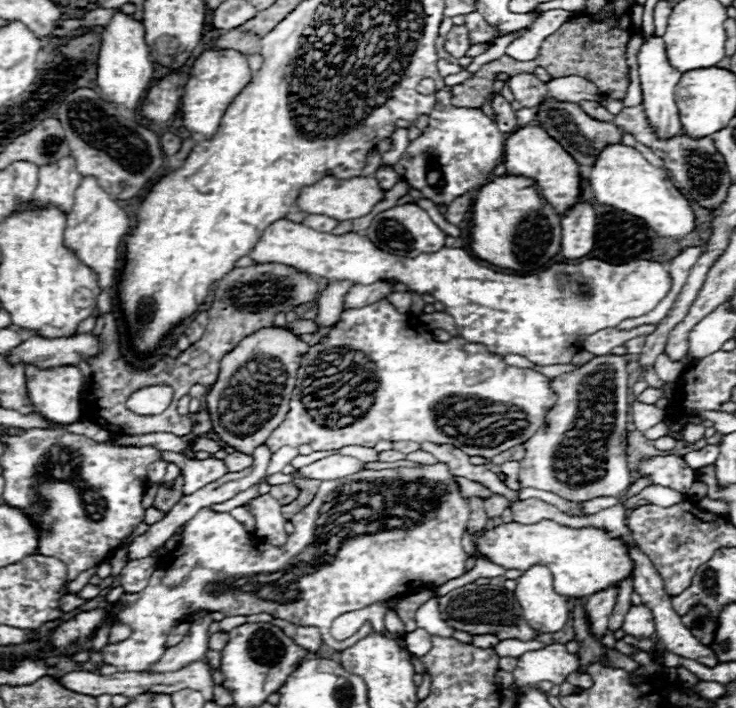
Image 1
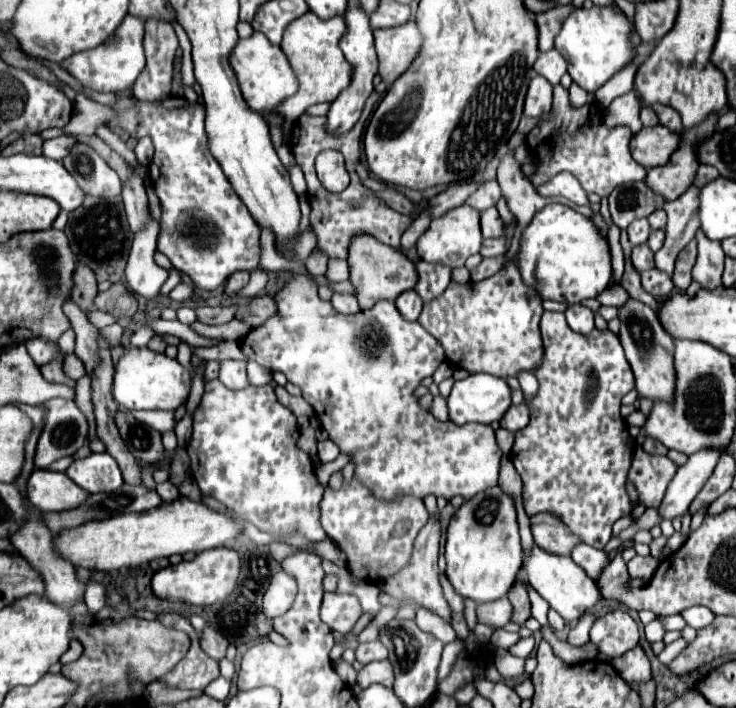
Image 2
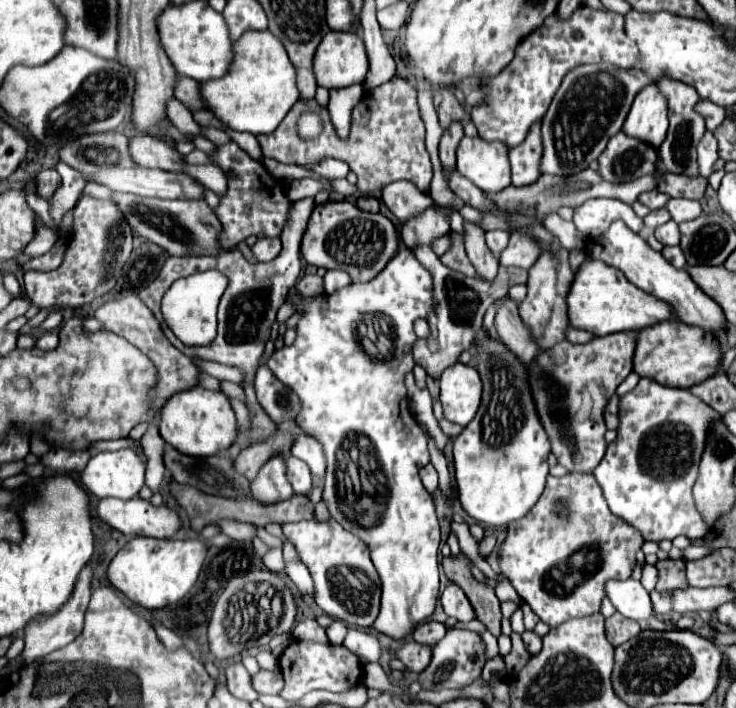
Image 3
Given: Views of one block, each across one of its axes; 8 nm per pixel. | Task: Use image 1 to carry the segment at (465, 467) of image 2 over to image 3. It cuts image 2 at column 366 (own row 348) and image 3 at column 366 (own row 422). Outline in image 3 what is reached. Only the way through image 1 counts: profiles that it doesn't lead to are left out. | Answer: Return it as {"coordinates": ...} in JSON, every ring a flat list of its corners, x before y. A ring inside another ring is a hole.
{"coordinates":[[402,248,396,258,392,258,392,262,388,262,388,266,376,274,376,278,372,278,372,282,356,282,346,286,344,290,338,290,334,296,312,296,312,298,304,298,298,296,296,300,308,300,304,302,304,306,300,310,304,310,304,318,298,322,298,338,294,340,292,346,282,348,280,352,274,352,272,358,268,360,268,368,286,384,290,386,302,400,302,412,298,414,296,422,298,426,302,426,304,430,308,430,310,434,316,436,316,440,322,442,324,452,326,452,326,460,328,460,328,470,326,470,326,484,324,484,324,500,328,504,328,510,332,514,332,518,336,518,346,530,350,530,352,534,356,534,358,538,362,538,372,554,372,562,380,574,382,580,382,606,380,606,380,614,376,618,376,622,372,624,374,630,394,638,394,640,404,640,412,634,412,630,416,628,416,624,420,624,422,620,430,618,430,614,436,608,436,600,440,593,439,579,439,552,441,542,441,531,436,520,436,512,434,512,434,504,432,504,432,496,426,492,426,488,420,482,418,470,422,466,426,466,430,462,428,456,428,438,424,436,424,432,420,430,416,418,410,412,408,406,408,394,406,394,406,386,404,386,404,374,410,372,414,368,414,358,412,358,412,344,416,342,416,334,414,334,414,320,416,318,428,318,430,306,432,306,432,276,428,274,428,270,424,270,420,266,420,262,414,258,414,254,408,248]]}

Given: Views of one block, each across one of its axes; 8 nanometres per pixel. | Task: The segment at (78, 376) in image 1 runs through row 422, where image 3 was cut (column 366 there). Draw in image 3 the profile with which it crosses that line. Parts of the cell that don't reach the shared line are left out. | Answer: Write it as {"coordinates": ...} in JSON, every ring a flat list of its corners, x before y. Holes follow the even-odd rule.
{"coordinates":[[328,32,316,50,316,82,326,90,362,84,368,56,360,32]]}

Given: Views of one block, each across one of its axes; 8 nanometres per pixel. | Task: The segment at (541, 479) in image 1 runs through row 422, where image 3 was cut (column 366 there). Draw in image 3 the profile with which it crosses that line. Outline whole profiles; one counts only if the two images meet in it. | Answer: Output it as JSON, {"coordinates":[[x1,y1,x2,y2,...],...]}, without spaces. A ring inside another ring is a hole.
{"coordinates":[[312,518,282,524,282,530,284,536,296,546,300,560,312,574,316,586,316,604,336,620,356,624,356,628,370,628,380,610,380,578,370,560,368,546,352,532,344,530,340,522,334,522,334,518,324,522]]}

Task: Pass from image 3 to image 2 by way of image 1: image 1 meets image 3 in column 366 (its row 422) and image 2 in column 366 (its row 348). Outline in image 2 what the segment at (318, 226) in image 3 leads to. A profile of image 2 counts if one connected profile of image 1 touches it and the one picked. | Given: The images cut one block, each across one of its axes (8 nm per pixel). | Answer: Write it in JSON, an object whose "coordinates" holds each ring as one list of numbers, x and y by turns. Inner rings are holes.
{"coordinates":[[356,234,348,244,350,282,356,288,360,308,372,308,378,300,396,300,404,290,412,290,418,282,414,262,410,262,400,250,382,244,370,234]]}

